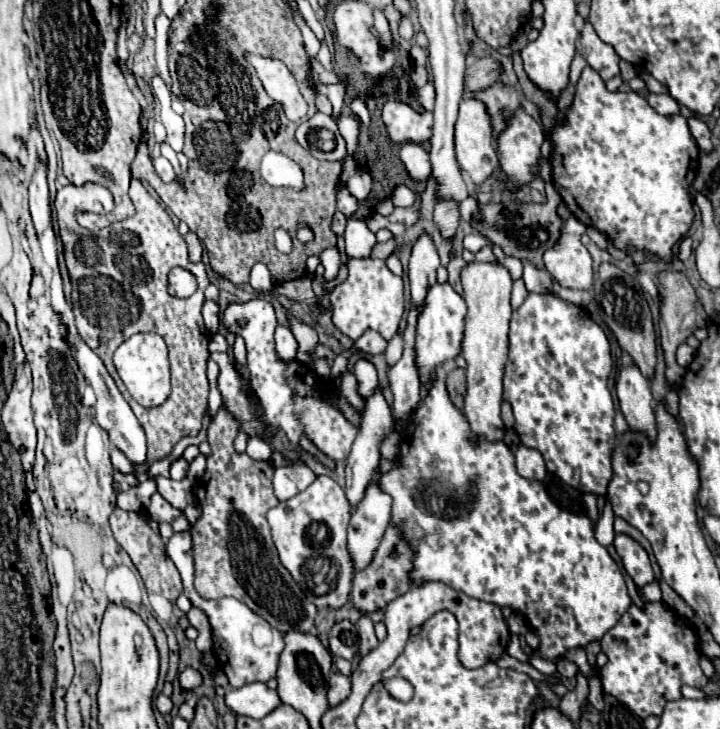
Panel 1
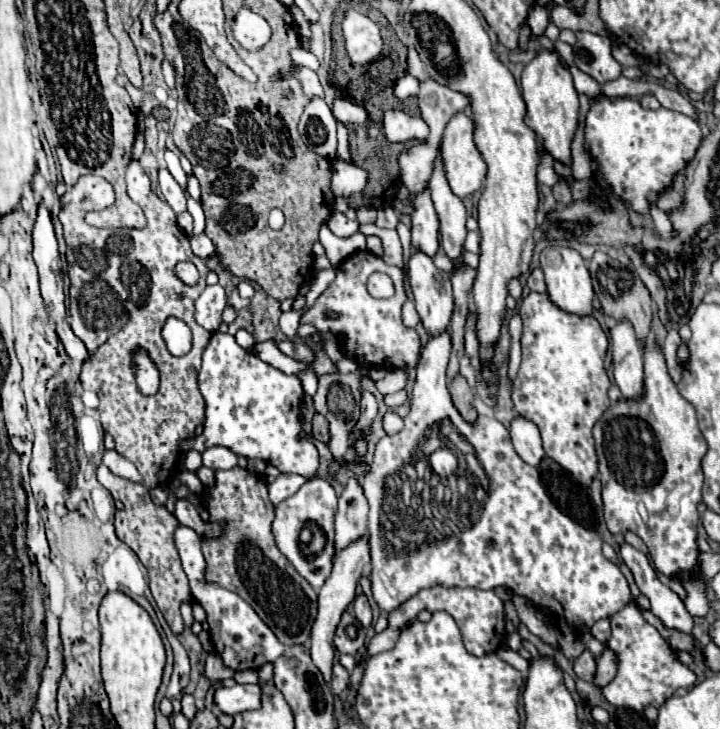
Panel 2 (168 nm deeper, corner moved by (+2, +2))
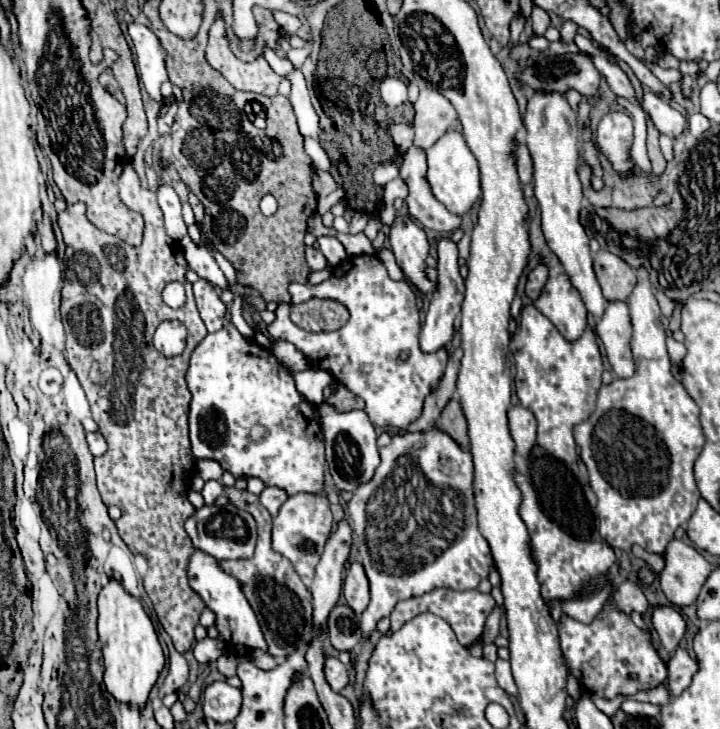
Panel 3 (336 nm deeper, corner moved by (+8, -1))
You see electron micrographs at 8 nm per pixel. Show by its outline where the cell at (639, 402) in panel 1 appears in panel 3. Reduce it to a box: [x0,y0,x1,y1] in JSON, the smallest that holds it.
[596,302,634,380]

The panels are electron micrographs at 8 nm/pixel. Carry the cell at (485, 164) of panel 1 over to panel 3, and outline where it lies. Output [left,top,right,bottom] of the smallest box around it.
[426,130,480,214]

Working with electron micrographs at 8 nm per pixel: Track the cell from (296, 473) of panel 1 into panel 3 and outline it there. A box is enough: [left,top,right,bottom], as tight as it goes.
[260,486,288,516]

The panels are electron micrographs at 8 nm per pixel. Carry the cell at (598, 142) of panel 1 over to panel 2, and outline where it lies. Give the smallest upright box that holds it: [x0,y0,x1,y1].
[586,97,702,213]

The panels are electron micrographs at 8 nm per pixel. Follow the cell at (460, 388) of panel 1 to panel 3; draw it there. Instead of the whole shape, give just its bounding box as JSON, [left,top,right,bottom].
[440,398,470,448]

